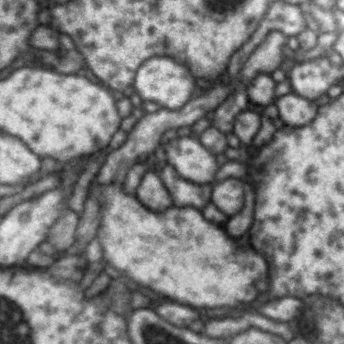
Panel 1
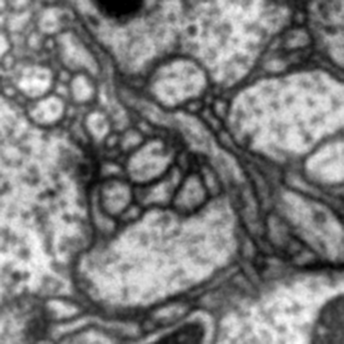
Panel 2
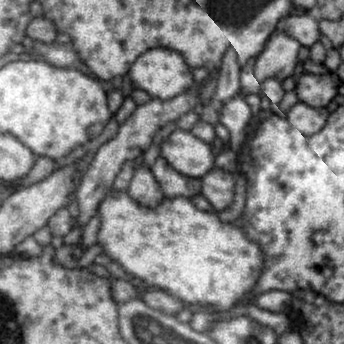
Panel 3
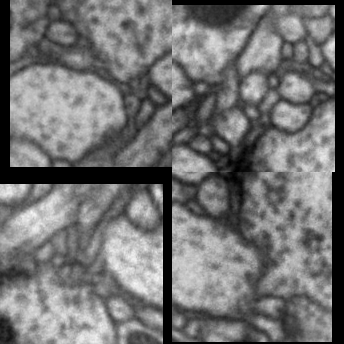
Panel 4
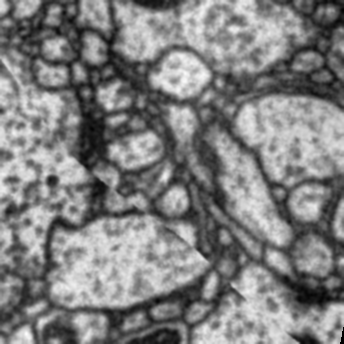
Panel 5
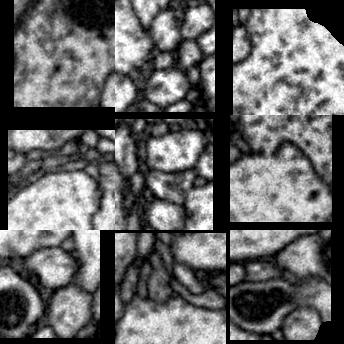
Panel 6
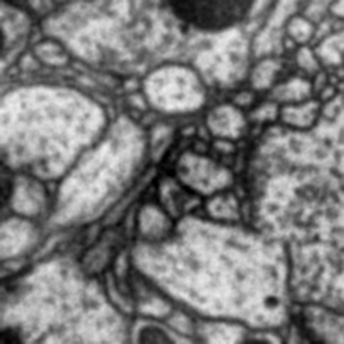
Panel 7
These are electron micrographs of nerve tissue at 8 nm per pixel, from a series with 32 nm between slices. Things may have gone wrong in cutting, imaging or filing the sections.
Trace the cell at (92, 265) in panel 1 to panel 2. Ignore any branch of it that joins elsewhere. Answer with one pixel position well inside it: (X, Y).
(249, 250)

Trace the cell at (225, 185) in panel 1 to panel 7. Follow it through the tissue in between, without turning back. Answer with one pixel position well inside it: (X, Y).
(224, 207)

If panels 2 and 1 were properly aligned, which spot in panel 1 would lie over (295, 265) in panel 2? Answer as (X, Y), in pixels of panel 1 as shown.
(48, 265)

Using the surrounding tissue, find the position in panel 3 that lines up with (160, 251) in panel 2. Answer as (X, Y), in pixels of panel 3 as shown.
(175, 243)

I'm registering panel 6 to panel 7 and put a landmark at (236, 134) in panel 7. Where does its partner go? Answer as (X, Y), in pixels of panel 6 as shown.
(181, 92)

